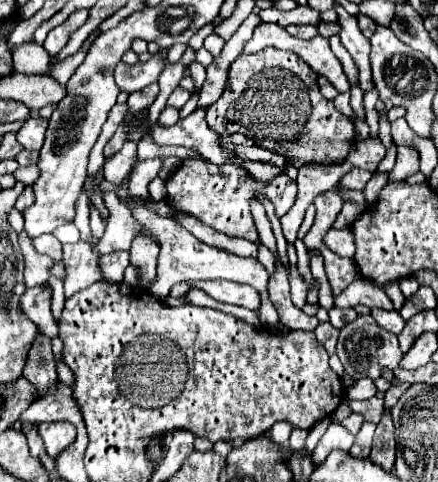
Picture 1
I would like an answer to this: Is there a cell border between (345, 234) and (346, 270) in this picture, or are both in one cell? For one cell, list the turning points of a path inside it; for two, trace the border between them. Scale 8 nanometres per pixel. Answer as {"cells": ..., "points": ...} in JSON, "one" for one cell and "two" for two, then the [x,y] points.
{"cells":"two","points":[[324,247],[330,249],[330,251],[338,255],[338,257],[353,258]]}

